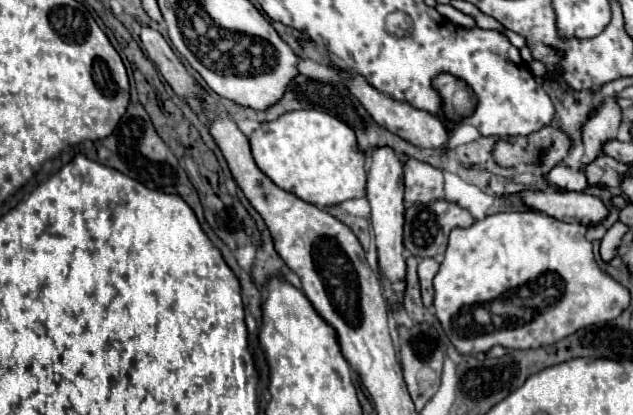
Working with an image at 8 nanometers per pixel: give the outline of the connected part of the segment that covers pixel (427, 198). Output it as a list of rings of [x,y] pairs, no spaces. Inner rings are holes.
[[[408,159],[404,163],[404,185],[406,203],[432,203],[444,197],[444,173],[418,159]]]

